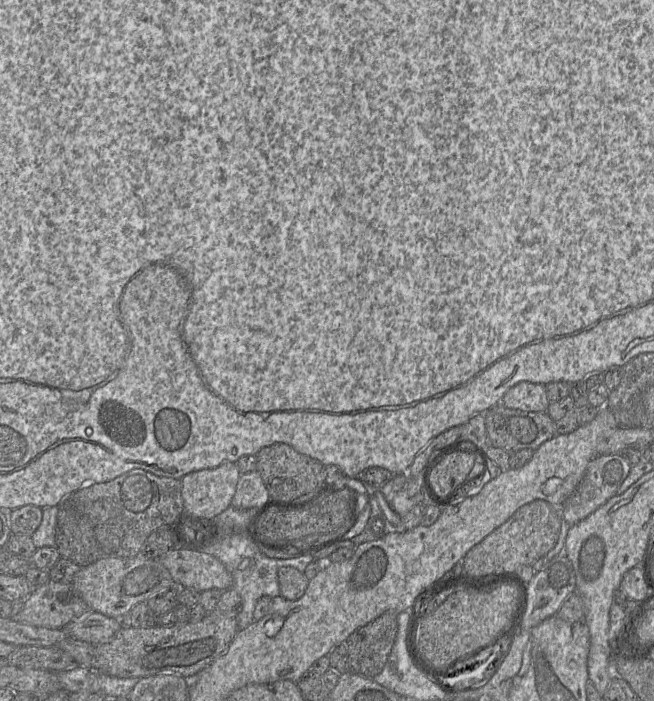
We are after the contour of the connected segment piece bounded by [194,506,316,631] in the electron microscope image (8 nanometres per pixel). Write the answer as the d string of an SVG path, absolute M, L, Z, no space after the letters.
M233 506L228 507L212 523L200 528L203 534L203 543L194 550L201 550L217 558L233 577L232 587L241 597L241 608L238 612L237 625L238 631L246 628L254 622L253 612L257 601L262 596L271 598L280 596L277 572L281 567L293 567L304 572L308 564L316 559L312 554L294 556L287 559L277 559L267 557L260 549L254 520L251 520L255 508L237 509Z

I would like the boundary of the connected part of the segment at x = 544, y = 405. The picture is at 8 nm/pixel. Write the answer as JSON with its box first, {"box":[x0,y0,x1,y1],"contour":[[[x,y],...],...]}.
{"box":[501,381,549,412],"contour":[[[527,381],[512,386],[501,400],[507,408],[533,412],[547,411],[549,403],[546,387]]]}

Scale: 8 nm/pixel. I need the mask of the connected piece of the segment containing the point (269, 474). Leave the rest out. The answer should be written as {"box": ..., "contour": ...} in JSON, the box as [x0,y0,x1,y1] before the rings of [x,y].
{"box":[257,443,326,502],"contour":[[[275,443],[262,448],[257,454],[257,470],[272,501],[291,502],[306,500],[314,495],[325,482],[326,466],[305,454],[297,452],[286,443]]]}

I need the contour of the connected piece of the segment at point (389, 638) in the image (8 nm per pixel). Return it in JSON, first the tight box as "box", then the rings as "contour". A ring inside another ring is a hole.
{"box":[346,610,398,679],"contour":[[[388,610],[346,639],[349,671],[372,679],[383,670],[396,640],[398,613]]]}

